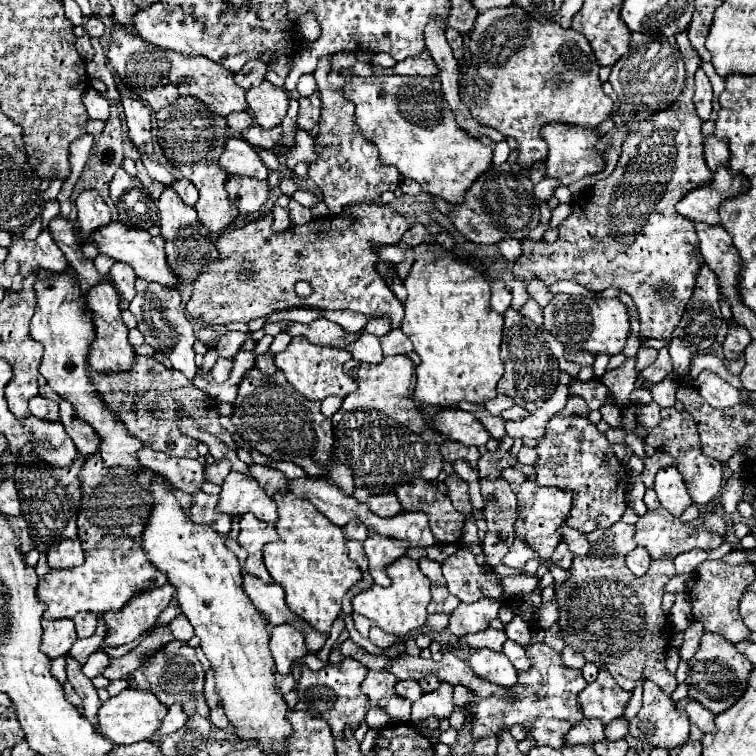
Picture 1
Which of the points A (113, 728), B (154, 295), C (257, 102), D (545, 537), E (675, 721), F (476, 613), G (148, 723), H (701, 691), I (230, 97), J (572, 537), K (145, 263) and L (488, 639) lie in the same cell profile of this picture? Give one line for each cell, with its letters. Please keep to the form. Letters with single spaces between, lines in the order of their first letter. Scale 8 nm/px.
A G
B
C
D
E
F
H
I
J
K
L

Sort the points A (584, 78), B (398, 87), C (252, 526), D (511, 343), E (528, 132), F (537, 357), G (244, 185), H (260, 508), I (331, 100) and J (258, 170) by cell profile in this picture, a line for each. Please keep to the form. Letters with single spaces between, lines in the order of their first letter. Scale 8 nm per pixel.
A E
B
C
D F
G
H
I
J

